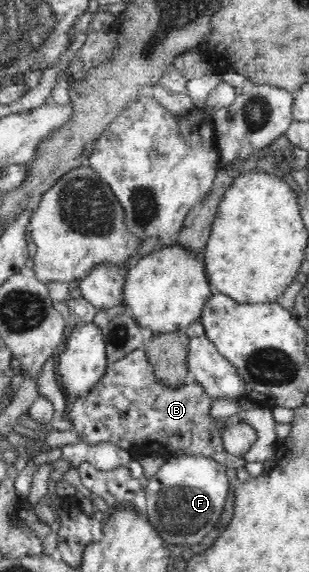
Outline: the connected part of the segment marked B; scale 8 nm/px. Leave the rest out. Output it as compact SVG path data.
M143 348L128 352L122 359L110 362L106 375L86 399L76 399L68 408L68 419L80 434L81 442L112 445L126 449L135 458L157 456L164 462L183 456L214 459L227 469L245 467L242 457L231 455L223 436L228 430L226 419L211 416L214 399L197 381L172 387L160 380Z

